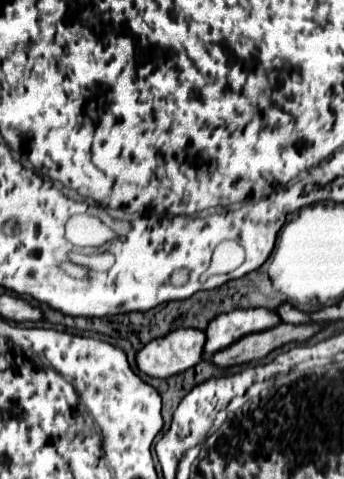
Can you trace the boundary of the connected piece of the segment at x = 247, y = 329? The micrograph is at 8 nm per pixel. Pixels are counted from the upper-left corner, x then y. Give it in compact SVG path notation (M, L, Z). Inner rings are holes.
M234 309L232 313L218 315L216 319L210 321L206 329L206 347L204 355L210 357L224 347L230 347L234 341L242 339L244 335L258 333L272 329L276 323L280 323L280 315L272 309Z

